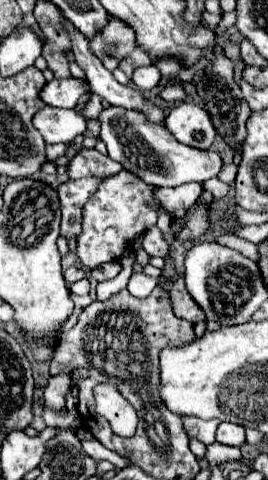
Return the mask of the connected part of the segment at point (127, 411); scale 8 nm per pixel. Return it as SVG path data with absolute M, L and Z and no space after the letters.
M98 384L94 388L94 398L98 414L110 422L112 430L118 436L134 436L138 426L136 410L130 406L130 402L126 402L126 398L122 398L122 394L118 394L118 390L114 390L114 386Z

